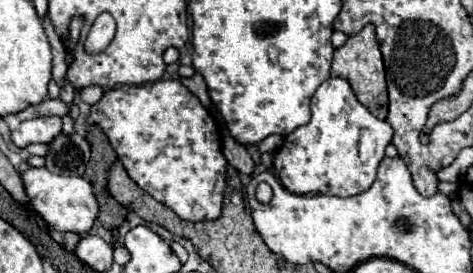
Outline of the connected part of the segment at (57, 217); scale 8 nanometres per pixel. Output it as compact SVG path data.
M29 168L23 172L23 184L25 192L29 196L29 202L33 210L53 228L59 232L75 232L75 234L87 234L95 218L99 214L99 204L93 196L91 184L81 176L59 176L49 172L47 168Z

